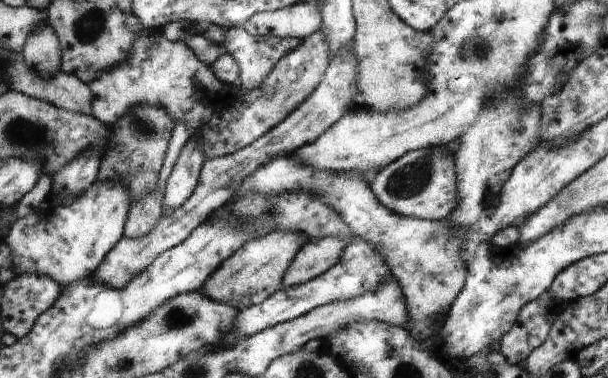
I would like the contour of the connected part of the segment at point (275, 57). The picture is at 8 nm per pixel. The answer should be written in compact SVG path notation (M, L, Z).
M229 28L222 43L225 51L238 59L241 68L241 83L244 88L260 87L272 68L290 51L301 45L296 38L254 37L245 29Z

